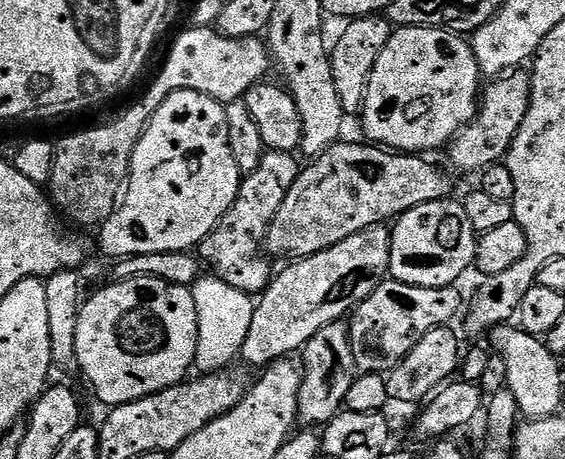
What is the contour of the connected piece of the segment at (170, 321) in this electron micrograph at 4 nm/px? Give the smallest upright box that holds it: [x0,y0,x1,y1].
[76,277,198,406]

